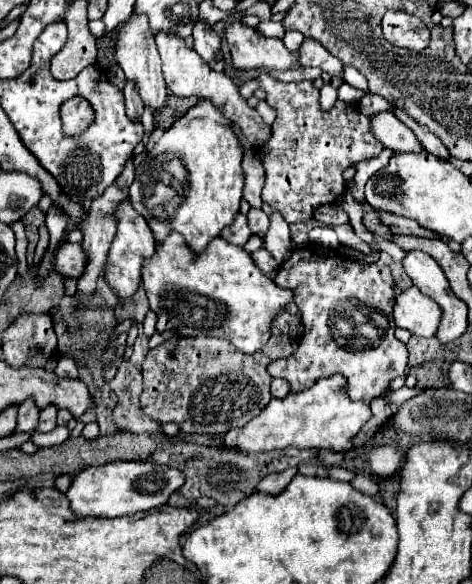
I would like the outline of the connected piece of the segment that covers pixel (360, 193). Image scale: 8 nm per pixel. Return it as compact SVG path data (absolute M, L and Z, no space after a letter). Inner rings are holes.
M384 149L378 157L374 159L368 159L368 161L362 161L360 165L356 165L356 177L354 177L354 187L352 187L352 195L358 203L364 203L364 185L366 181L376 173L380 171L382 167L388 165L388 159L394 155L394 151L390 149Z

